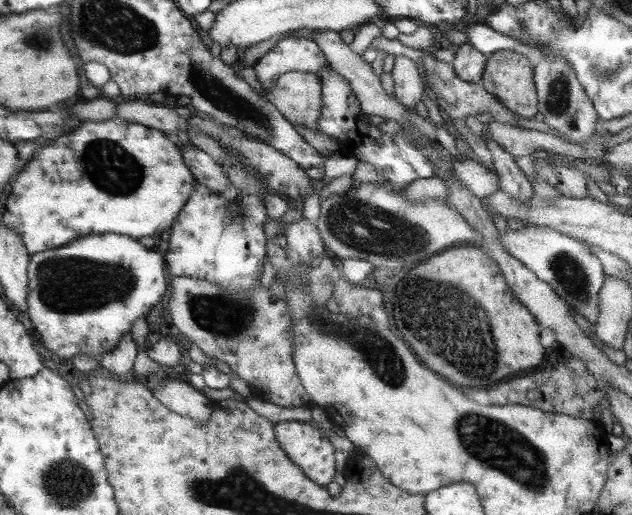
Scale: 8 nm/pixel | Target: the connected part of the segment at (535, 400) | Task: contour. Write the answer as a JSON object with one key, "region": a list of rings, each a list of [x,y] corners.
{"region":[[[554,345],[548,350],[544,366],[536,368],[532,374],[514,378],[510,382],[502,382],[496,388],[492,388],[492,404],[504,406],[504,404],[520,404],[542,412],[552,412],[578,419],[592,420],[592,411],[600,405],[603,397],[596,387],[595,378],[588,373],[586,365],[568,351]]]}

